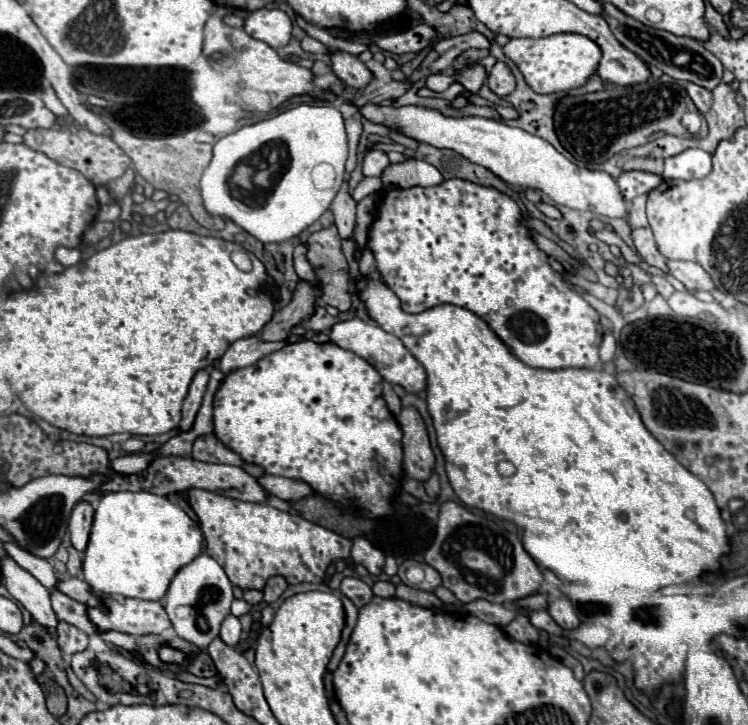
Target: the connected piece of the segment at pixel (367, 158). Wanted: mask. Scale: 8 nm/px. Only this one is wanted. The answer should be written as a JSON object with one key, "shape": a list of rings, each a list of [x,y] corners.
{"shape":[[[367,150],[363,156],[363,176],[381,176],[381,172],[389,166],[389,158],[383,150]]]}

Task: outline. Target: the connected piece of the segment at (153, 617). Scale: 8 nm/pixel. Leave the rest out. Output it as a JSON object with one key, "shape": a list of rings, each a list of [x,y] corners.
{"shape":[[[103,598],[103,604],[109,608],[109,616],[105,616],[99,608],[87,608],[89,618],[101,630],[121,630],[129,634],[159,634],[171,626],[165,608],[159,602],[127,598],[125,604],[117,604],[111,598]]]}

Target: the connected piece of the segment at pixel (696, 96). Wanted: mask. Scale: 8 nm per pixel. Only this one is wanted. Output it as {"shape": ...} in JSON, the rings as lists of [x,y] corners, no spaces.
{"shape":[[[689,83],[685,90],[701,114],[711,108],[711,92],[705,92],[705,88],[697,88],[693,83]]]}

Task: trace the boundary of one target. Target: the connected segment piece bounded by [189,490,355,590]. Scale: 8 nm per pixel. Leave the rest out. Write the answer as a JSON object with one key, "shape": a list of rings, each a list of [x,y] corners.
{"shape":[[[189,490],[189,504],[199,516],[201,530],[205,534],[205,552],[225,568],[231,584],[239,586],[241,590],[263,590],[265,582],[271,576],[283,576],[287,584],[323,583],[327,566],[337,560],[343,560],[351,570],[355,570],[355,564],[351,560],[353,542],[349,538],[343,538],[309,520],[303,520],[297,514],[281,512],[269,504],[251,504],[251,502],[231,500],[227,496],[207,492],[207,490]]]}

